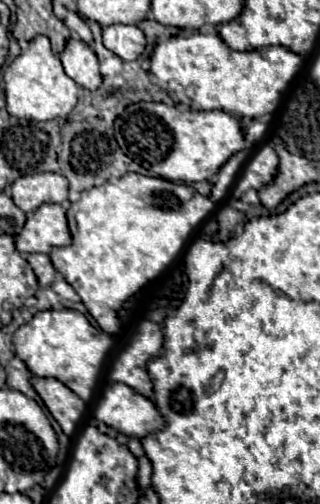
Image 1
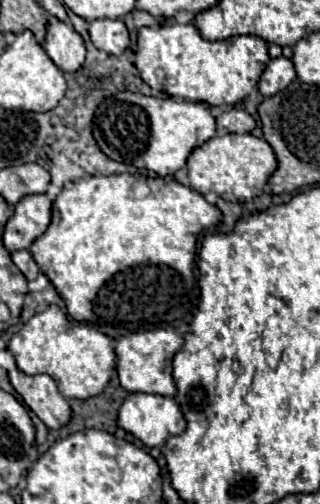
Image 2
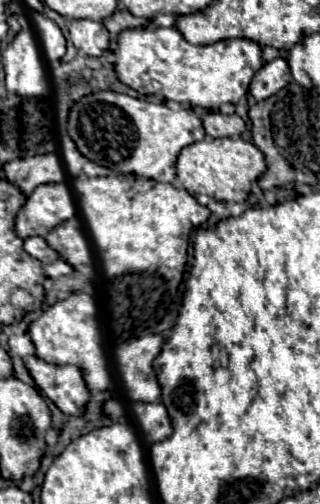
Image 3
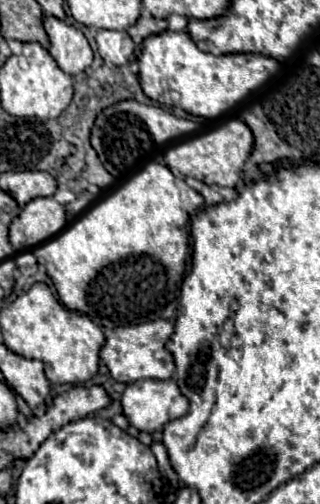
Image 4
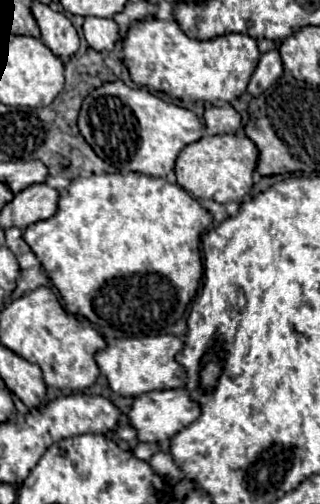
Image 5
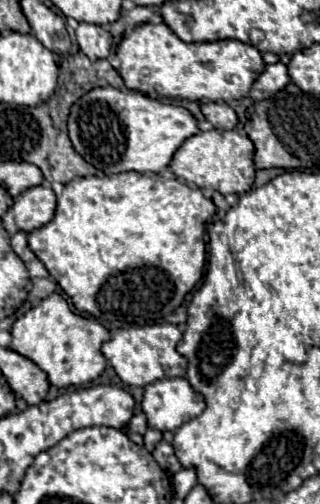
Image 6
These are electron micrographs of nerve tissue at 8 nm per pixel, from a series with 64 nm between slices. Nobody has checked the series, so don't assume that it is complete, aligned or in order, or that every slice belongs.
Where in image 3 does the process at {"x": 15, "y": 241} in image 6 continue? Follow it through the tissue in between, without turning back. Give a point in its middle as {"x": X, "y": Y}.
{"x": 37, "y": 248}

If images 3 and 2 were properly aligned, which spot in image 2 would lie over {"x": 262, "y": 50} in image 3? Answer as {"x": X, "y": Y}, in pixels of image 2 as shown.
{"x": 264, "y": 47}

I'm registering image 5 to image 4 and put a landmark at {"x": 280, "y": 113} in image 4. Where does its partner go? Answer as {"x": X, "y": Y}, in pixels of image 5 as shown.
{"x": 293, "y": 133}

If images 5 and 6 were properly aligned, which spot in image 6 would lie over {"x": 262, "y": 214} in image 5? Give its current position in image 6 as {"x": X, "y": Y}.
{"x": 263, "y": 210}

